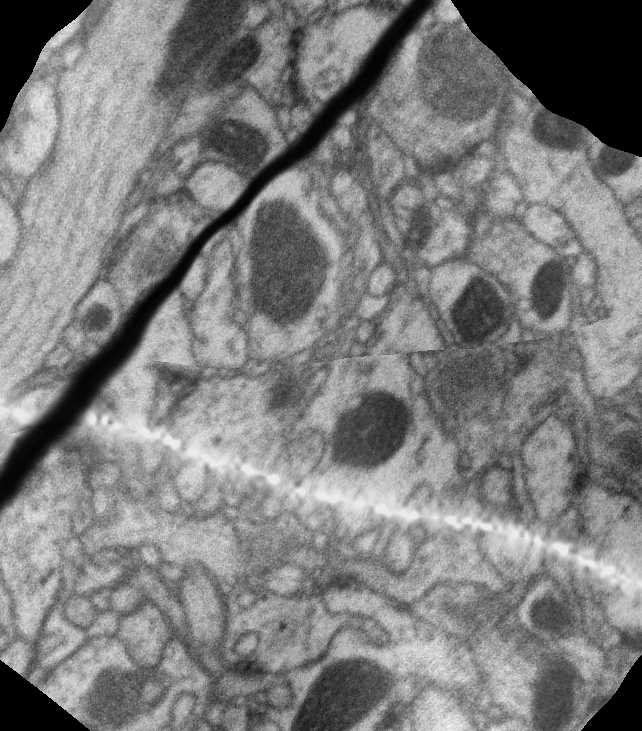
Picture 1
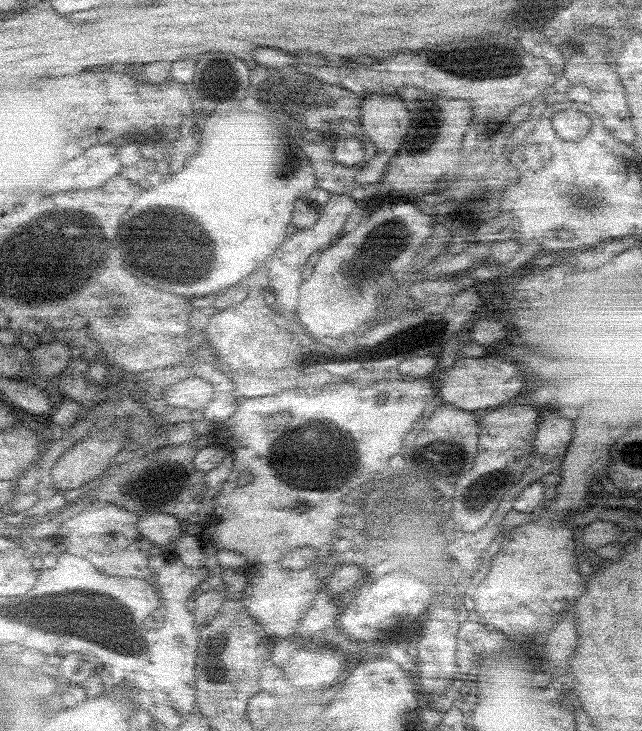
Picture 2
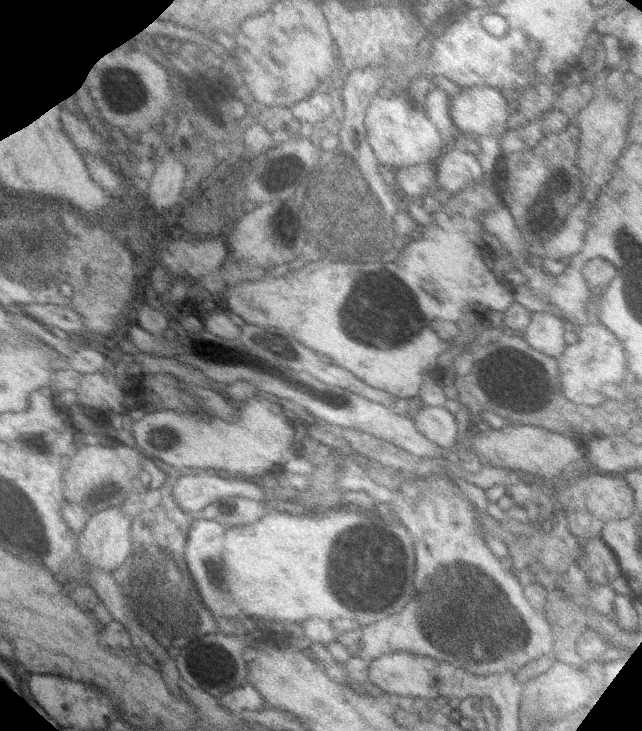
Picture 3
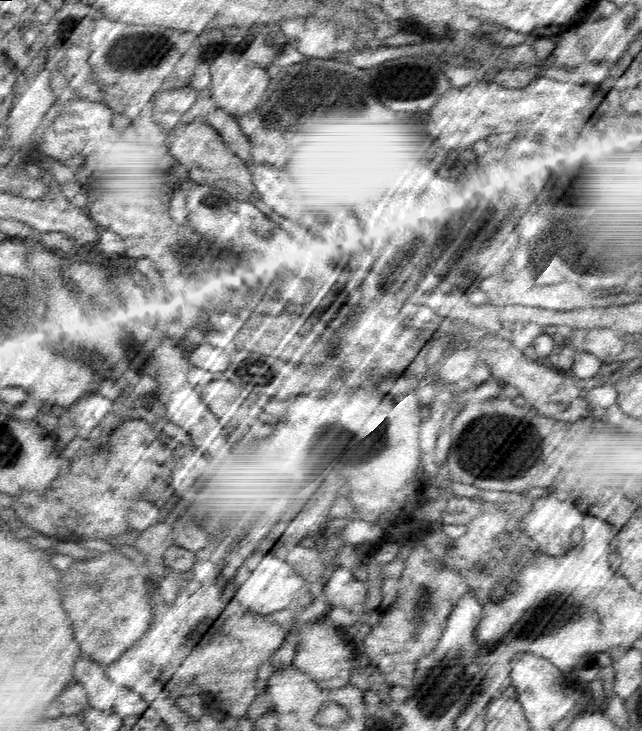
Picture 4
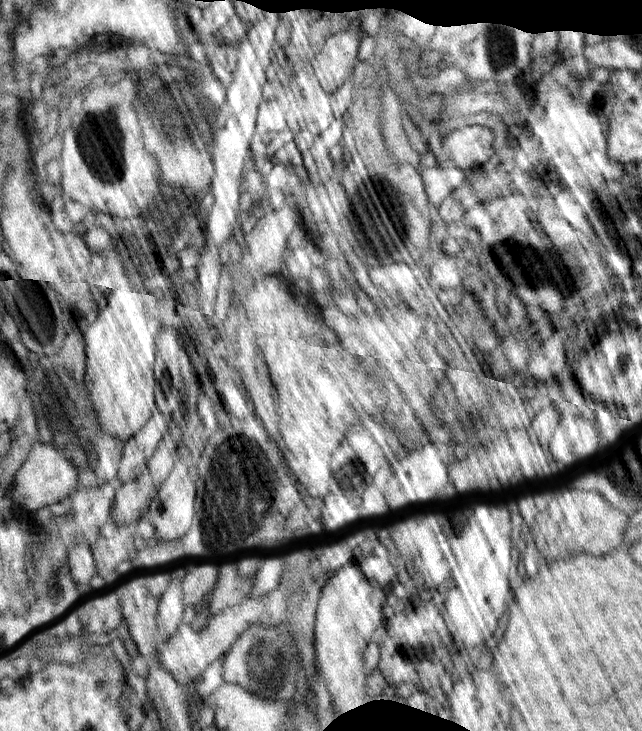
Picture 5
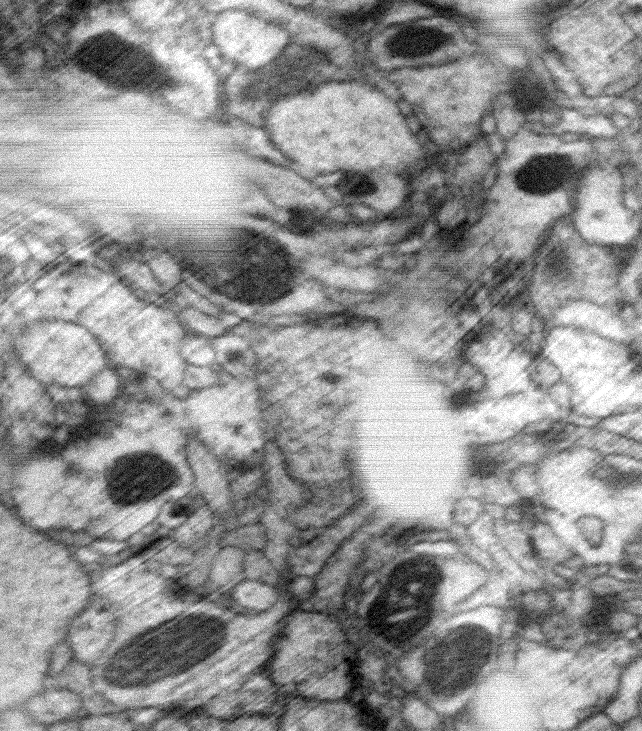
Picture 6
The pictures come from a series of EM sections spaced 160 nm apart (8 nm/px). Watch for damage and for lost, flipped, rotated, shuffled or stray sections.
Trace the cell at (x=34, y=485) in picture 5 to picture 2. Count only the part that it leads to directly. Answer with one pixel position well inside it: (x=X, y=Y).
(x=385, y=119)

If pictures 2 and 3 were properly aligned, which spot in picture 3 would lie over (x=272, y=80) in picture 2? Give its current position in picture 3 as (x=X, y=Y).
(x=172, y=624)

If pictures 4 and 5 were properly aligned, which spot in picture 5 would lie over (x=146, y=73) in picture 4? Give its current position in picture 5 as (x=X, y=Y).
(x=50, y=567)

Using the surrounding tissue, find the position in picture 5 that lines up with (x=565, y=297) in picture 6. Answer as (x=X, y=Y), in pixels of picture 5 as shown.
(x=218, y=132)

